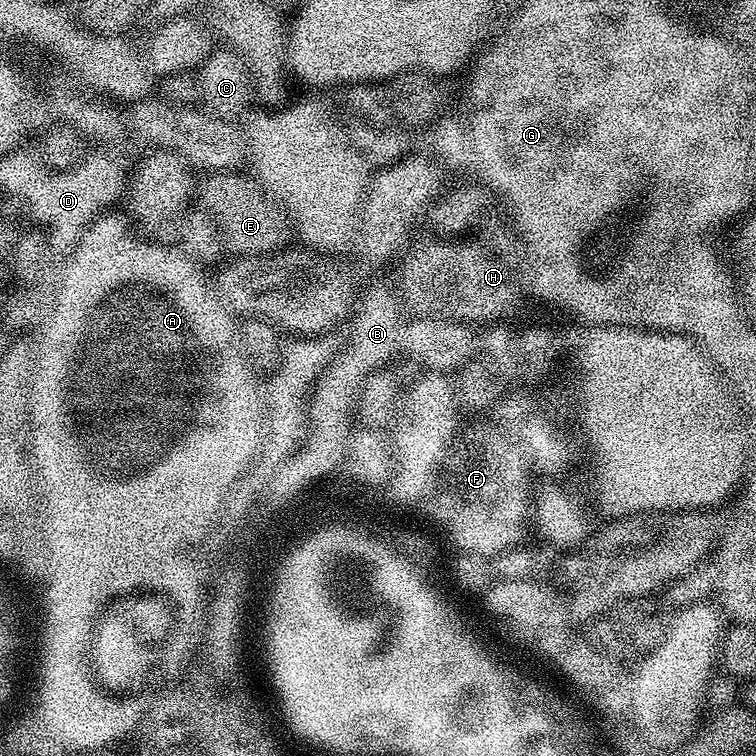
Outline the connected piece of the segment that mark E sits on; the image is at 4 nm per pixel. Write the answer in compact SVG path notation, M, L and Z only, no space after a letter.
M213 171L204 176L204 185L201 183L198 188L199 203L208 211L210 218L218 222L218 230L222 230L225 245L231 251L233 248L236 251L233 253L240 256L269 256L271 252L289 247L291 240L288 239L293 239L294 229L291 220L288 219L288 211L260 185L259 180L251 175L240 175L242 174L239 171Z

